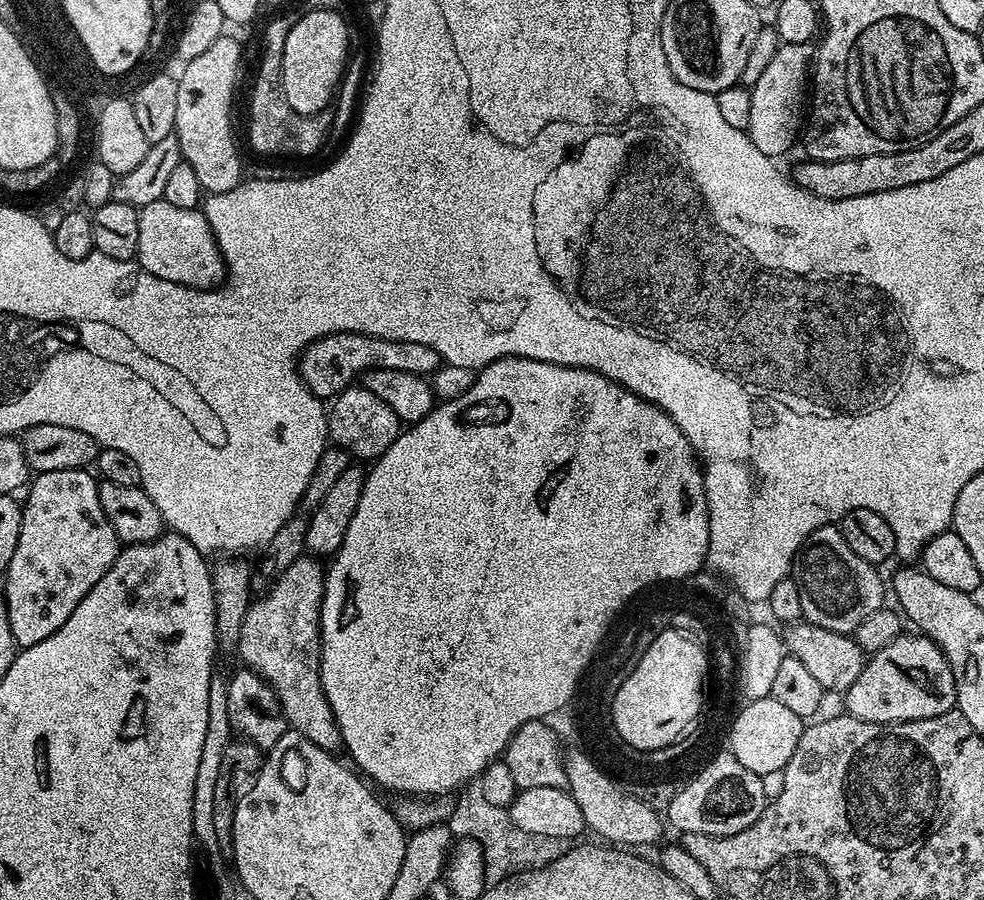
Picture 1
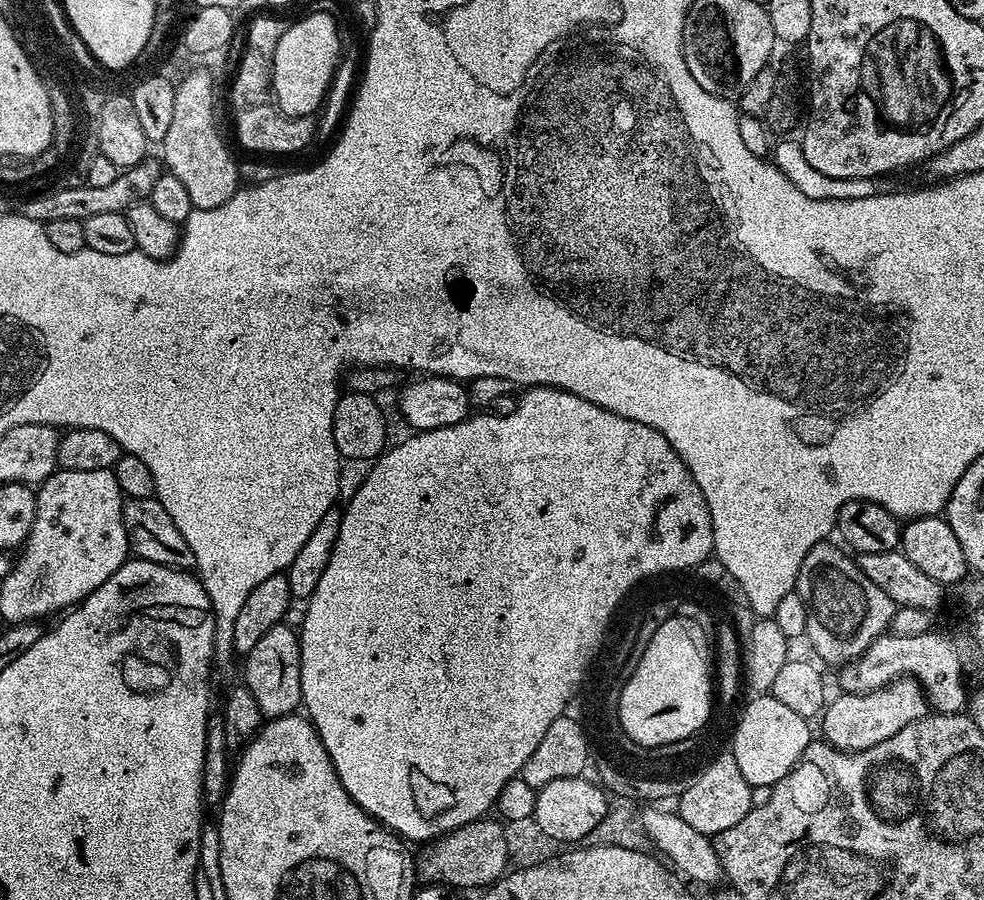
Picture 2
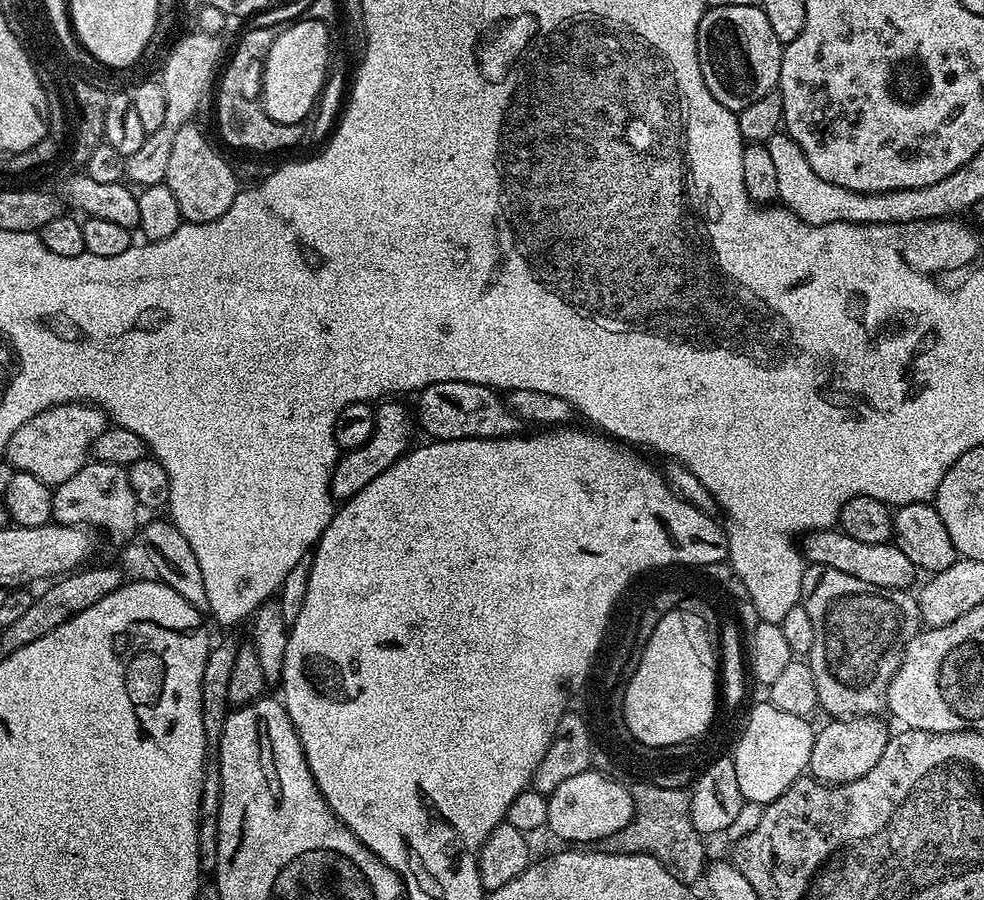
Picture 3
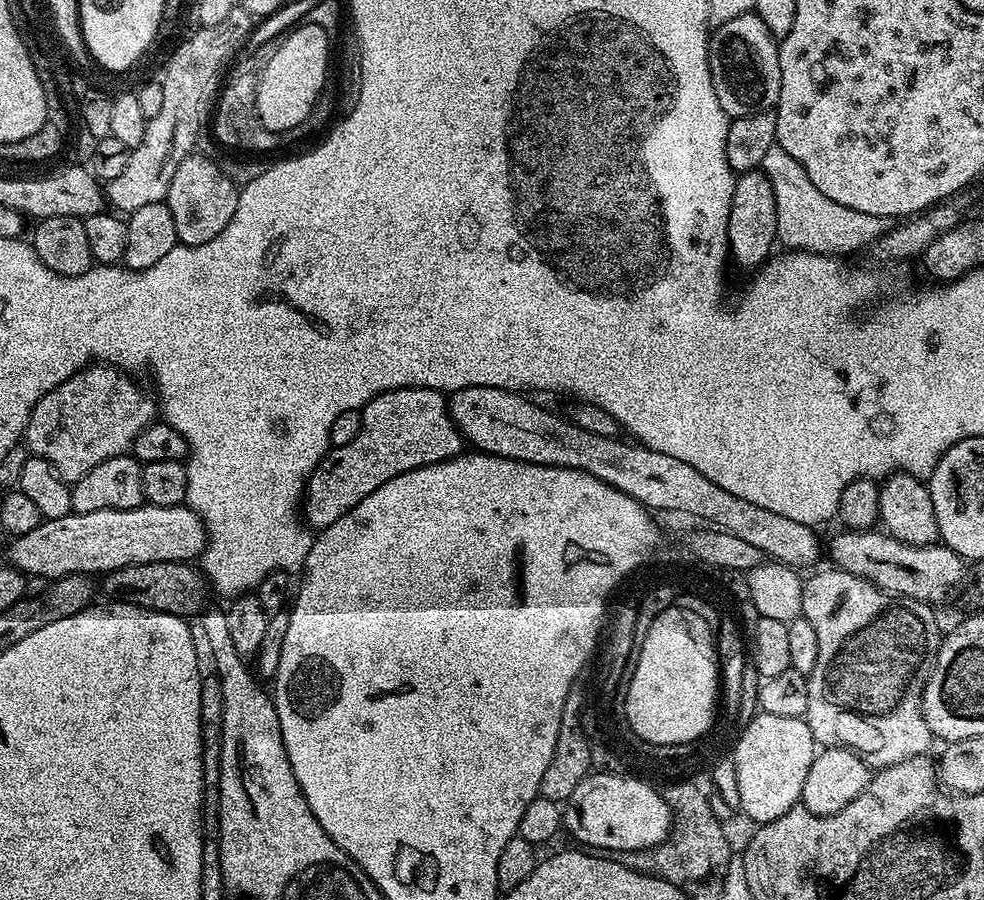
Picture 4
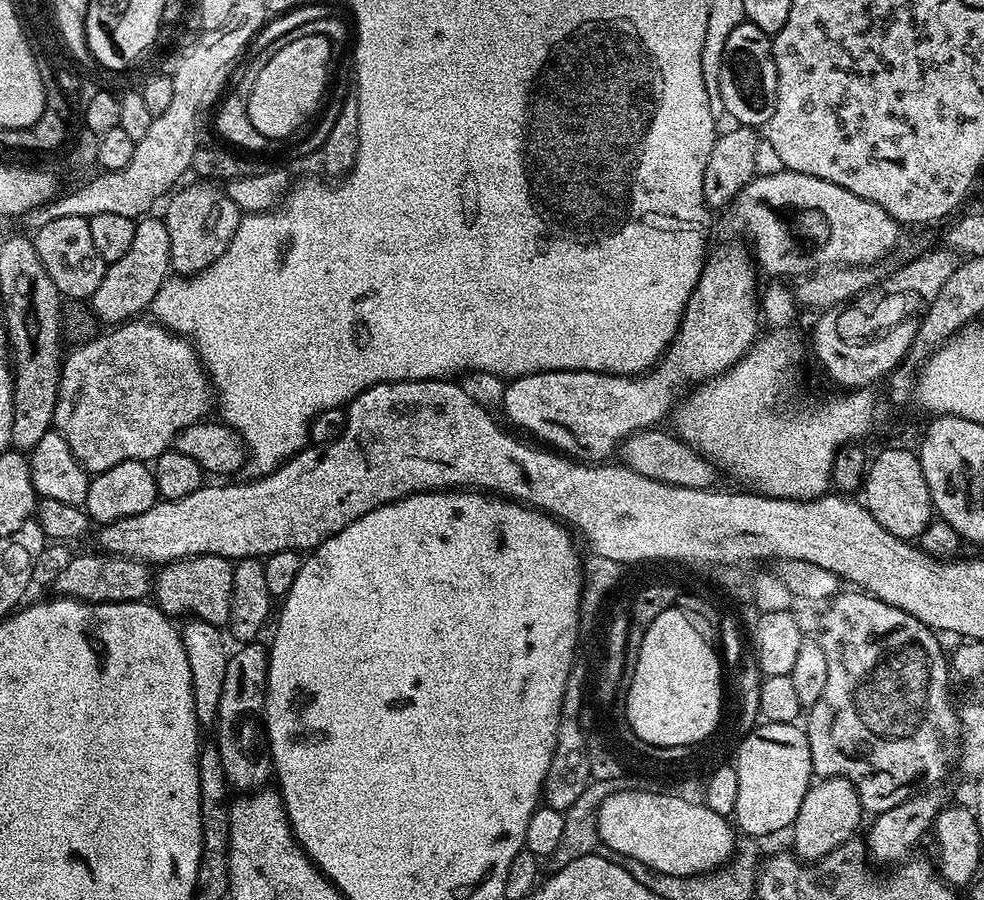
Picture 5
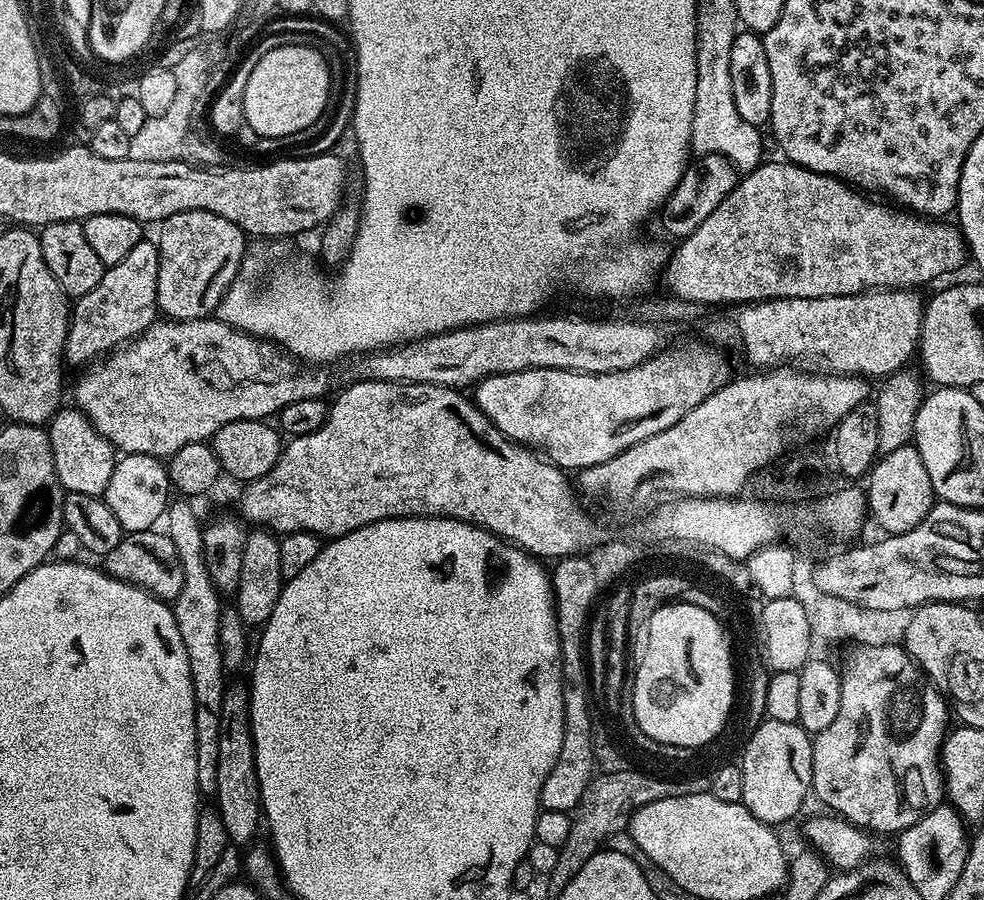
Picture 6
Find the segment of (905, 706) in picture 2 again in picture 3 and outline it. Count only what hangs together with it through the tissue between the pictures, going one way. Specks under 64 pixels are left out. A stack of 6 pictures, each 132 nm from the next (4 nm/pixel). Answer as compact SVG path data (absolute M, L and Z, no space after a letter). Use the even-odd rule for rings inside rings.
M850 716L832 718L824 729L815 733L808 772L813 780L826 784L854 782L866 774L882 758L882 750L888 745L890 729L876 716Z

